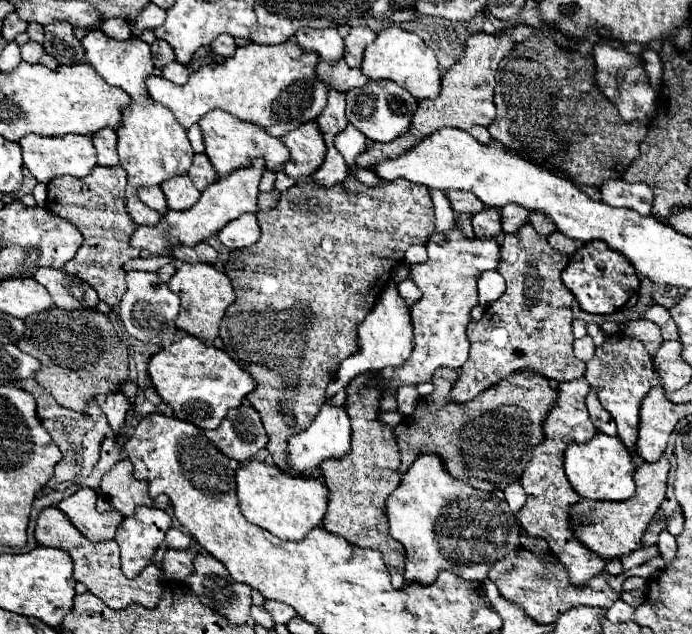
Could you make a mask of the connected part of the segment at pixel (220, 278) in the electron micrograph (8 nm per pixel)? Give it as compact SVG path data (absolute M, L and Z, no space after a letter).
M183 263L177 273L169 281L169 289L179 295L181 299L181 311L177 315L177 327L187 331L189 335L199 337L205 343L213 343L213 339L219 335L219 323L223 319L225 309L235 301L235 291L231 287L229 277L219 271L215 265L189 265Z

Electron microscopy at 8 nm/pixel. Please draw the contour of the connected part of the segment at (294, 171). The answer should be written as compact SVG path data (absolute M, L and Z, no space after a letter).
M307 121L295 131L287 133L283 141L291 151L283 171L293 179L309 179L325 159L325 141L319 125L315 121Z

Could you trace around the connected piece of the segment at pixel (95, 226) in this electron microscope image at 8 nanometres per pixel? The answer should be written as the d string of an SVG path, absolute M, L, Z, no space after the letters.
M97 165L93 173L89 173L85 179L55 177L49 183L49 197L47 197L49 207L57 215L77 225L77 229L85 237L83 247L71 259L71 263L65 265L65 271L87 281L97 291L99 299L111 307L117 305L125 293L123 265L129 259L139 257L139 249L133 249L129 245L129 237L133 235L137 225L133 225L125 207L125 185L127 173L125 169L121 169L121 165L115 167Z

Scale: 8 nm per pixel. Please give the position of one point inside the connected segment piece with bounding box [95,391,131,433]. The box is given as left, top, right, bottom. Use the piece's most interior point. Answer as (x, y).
(115, 405)

